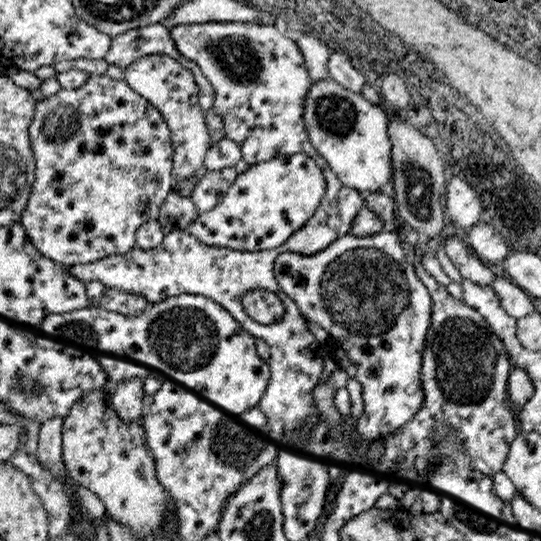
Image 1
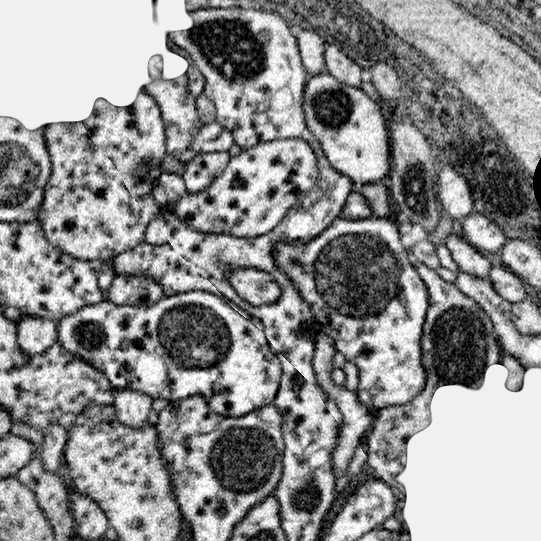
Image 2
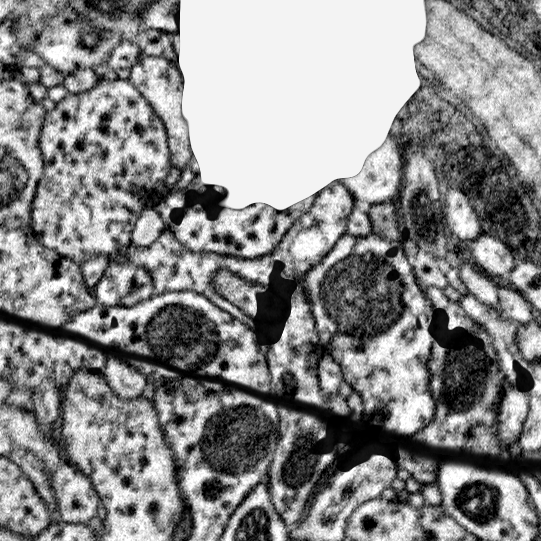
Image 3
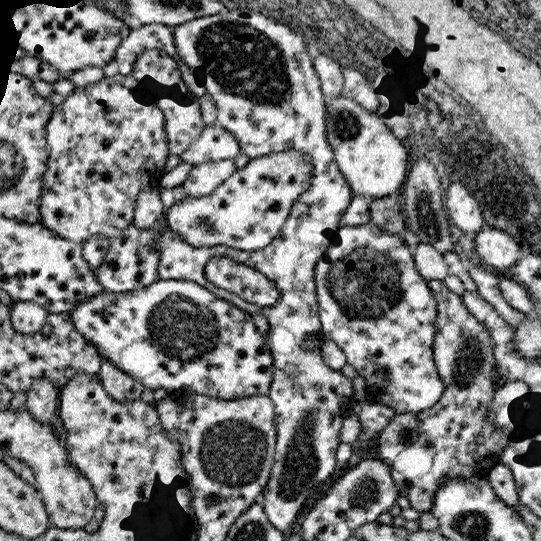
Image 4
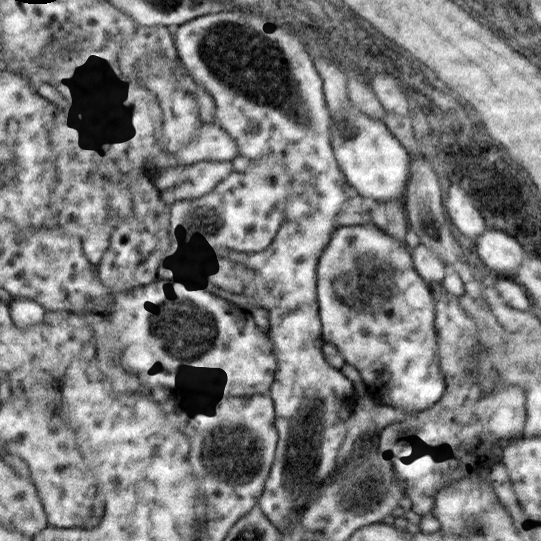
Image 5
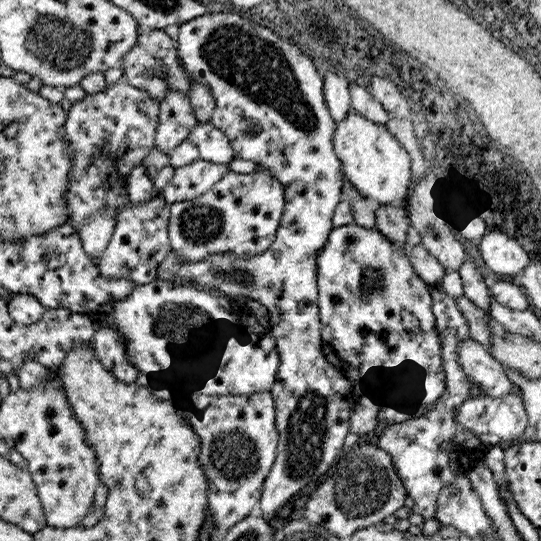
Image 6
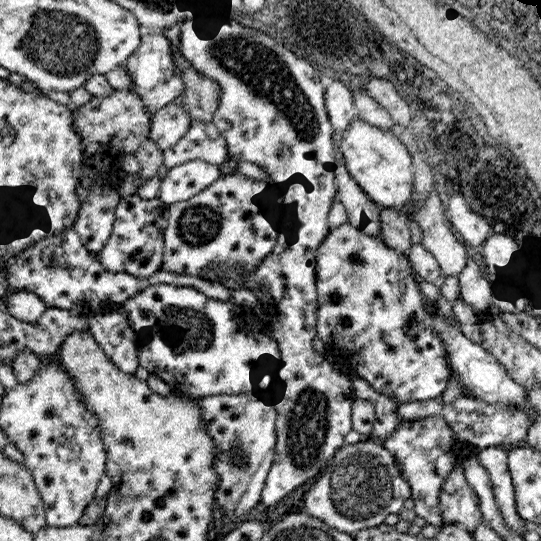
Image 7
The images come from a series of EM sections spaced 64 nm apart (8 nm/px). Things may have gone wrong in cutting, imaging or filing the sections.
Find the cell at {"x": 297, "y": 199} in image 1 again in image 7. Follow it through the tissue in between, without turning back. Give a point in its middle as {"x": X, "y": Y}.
{"x": 236, "y": 222}

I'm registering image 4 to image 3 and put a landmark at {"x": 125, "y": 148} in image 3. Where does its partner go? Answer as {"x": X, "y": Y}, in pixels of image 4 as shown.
{"x": 127, "y": 139}

